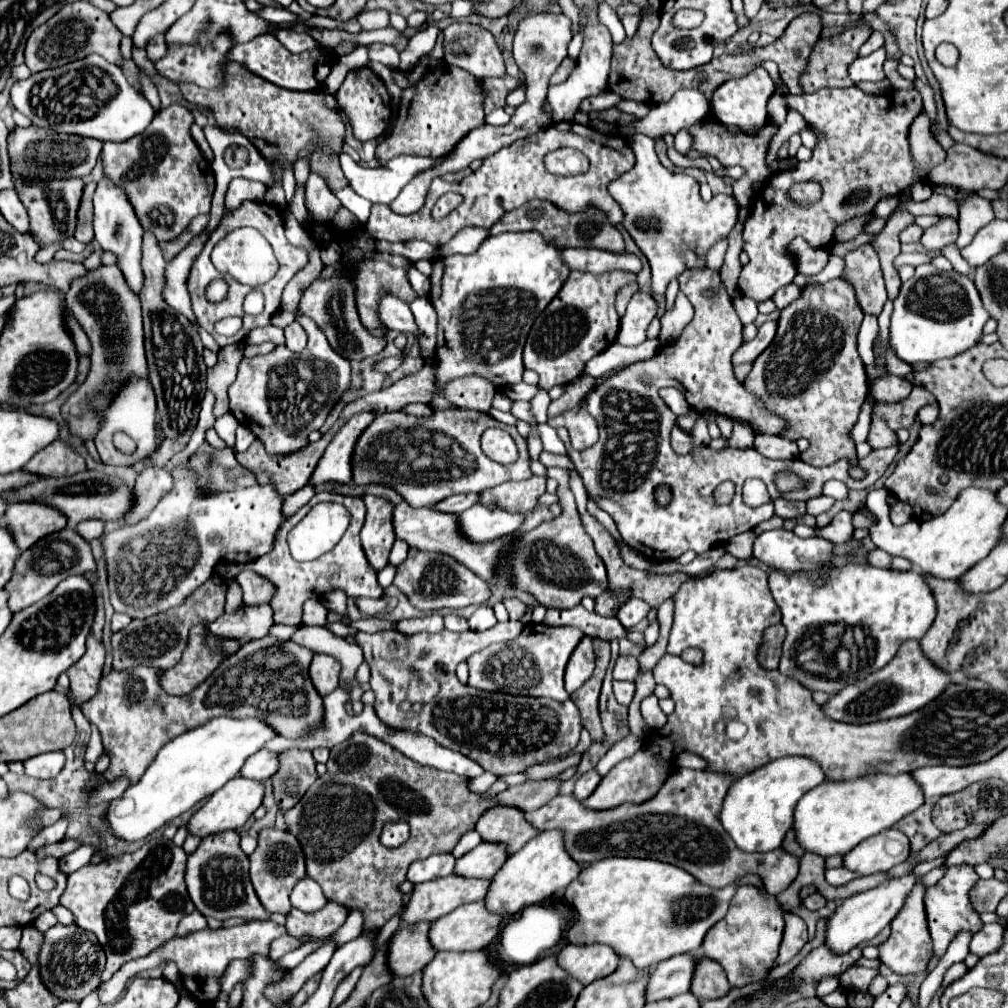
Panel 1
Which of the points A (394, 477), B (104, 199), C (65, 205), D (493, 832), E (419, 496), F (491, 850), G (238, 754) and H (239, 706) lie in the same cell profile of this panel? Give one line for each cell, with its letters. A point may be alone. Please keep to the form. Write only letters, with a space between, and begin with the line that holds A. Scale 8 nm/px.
A E
B
C
D
F
G
H

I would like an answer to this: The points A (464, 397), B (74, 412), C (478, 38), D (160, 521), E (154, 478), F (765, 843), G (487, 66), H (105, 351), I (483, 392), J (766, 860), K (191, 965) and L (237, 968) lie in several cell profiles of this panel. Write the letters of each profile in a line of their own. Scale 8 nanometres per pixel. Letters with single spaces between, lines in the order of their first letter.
A I
B H
C G
D
E
F
J
K
L

